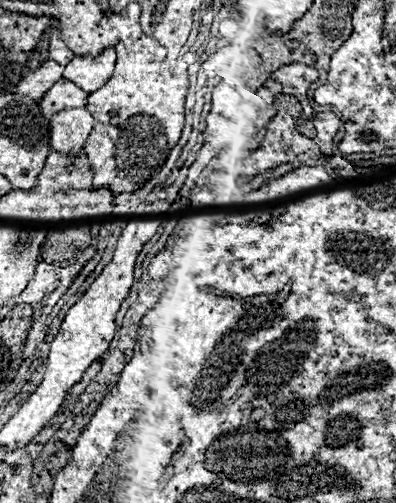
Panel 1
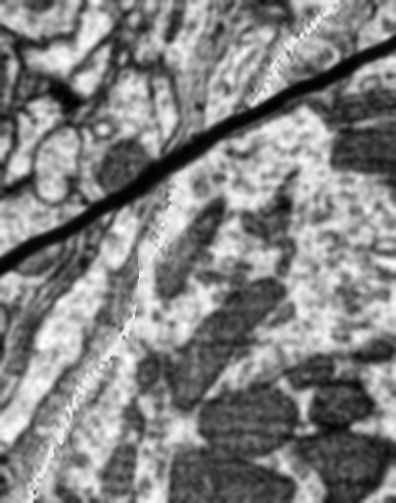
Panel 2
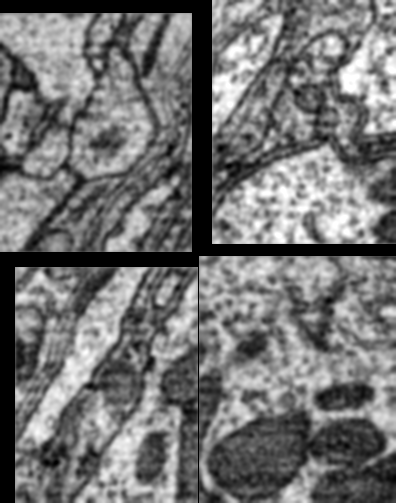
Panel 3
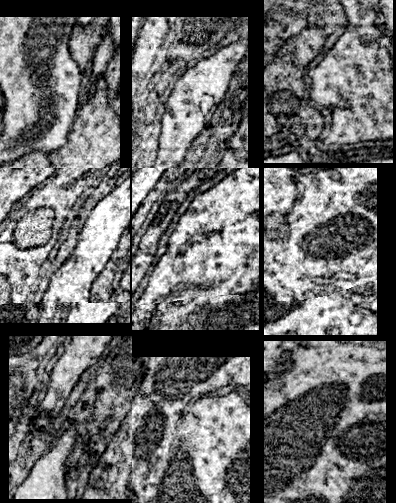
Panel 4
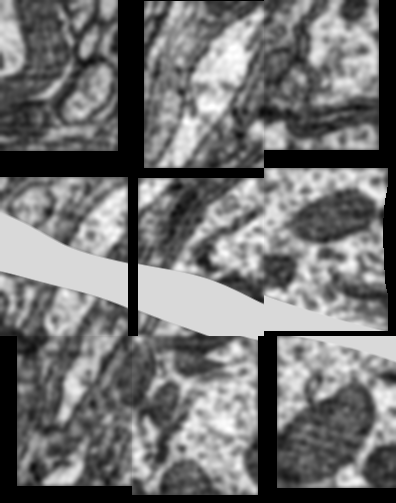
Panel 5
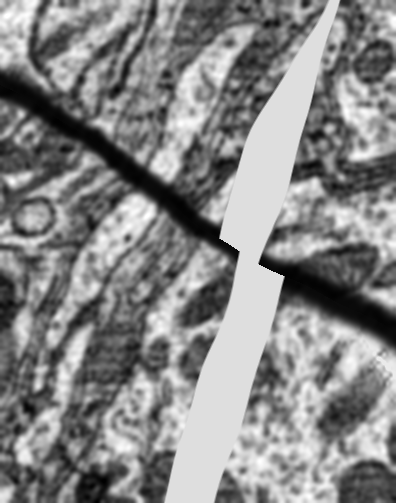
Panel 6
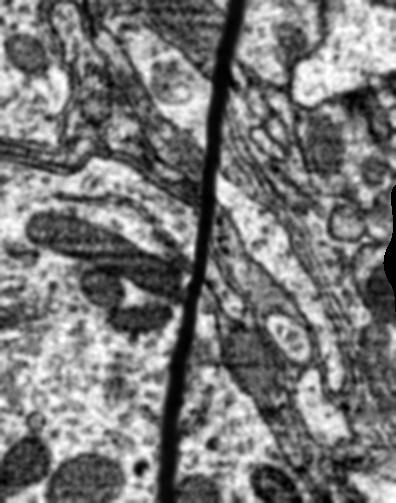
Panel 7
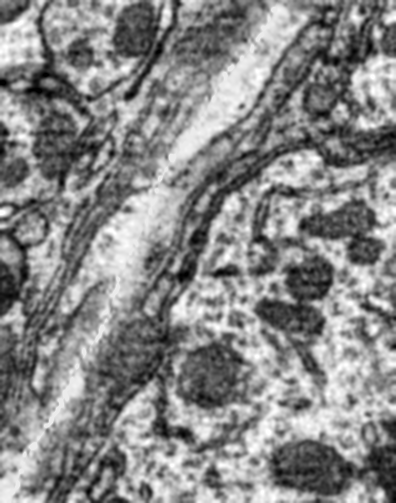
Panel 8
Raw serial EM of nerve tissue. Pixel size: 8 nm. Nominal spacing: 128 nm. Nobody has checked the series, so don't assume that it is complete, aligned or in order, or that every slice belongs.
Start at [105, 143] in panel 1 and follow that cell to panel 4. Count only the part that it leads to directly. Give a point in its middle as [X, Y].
[96, 141]

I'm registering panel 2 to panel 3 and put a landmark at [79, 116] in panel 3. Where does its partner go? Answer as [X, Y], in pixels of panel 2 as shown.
[86, 146]

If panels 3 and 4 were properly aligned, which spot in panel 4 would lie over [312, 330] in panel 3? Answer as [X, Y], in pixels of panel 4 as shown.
[308, 322]

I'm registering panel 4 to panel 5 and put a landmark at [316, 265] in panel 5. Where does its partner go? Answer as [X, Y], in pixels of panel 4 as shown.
[303, 290]

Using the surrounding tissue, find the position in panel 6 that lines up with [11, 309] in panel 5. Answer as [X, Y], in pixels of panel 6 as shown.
[34, 279]

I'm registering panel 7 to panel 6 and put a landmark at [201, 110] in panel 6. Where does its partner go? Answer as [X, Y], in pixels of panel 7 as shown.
[177, 106]

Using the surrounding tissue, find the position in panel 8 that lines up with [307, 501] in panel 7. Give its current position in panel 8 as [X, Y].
[74, 497]

